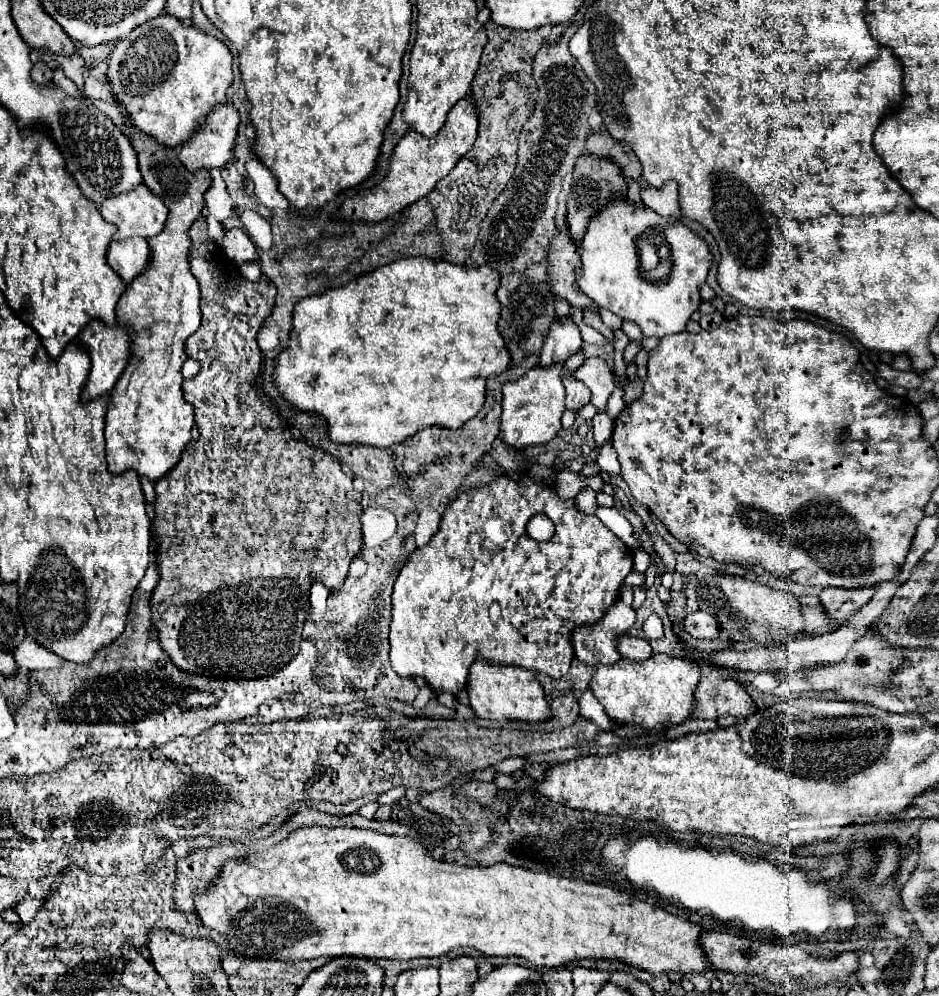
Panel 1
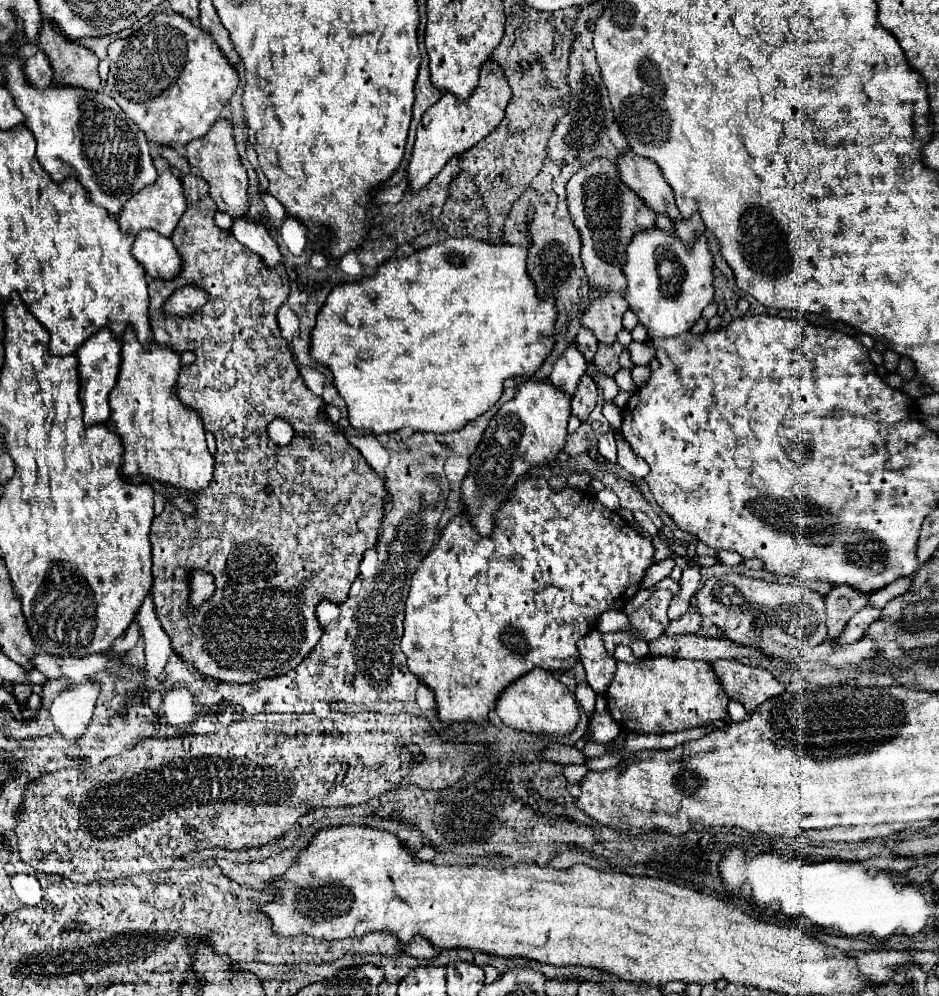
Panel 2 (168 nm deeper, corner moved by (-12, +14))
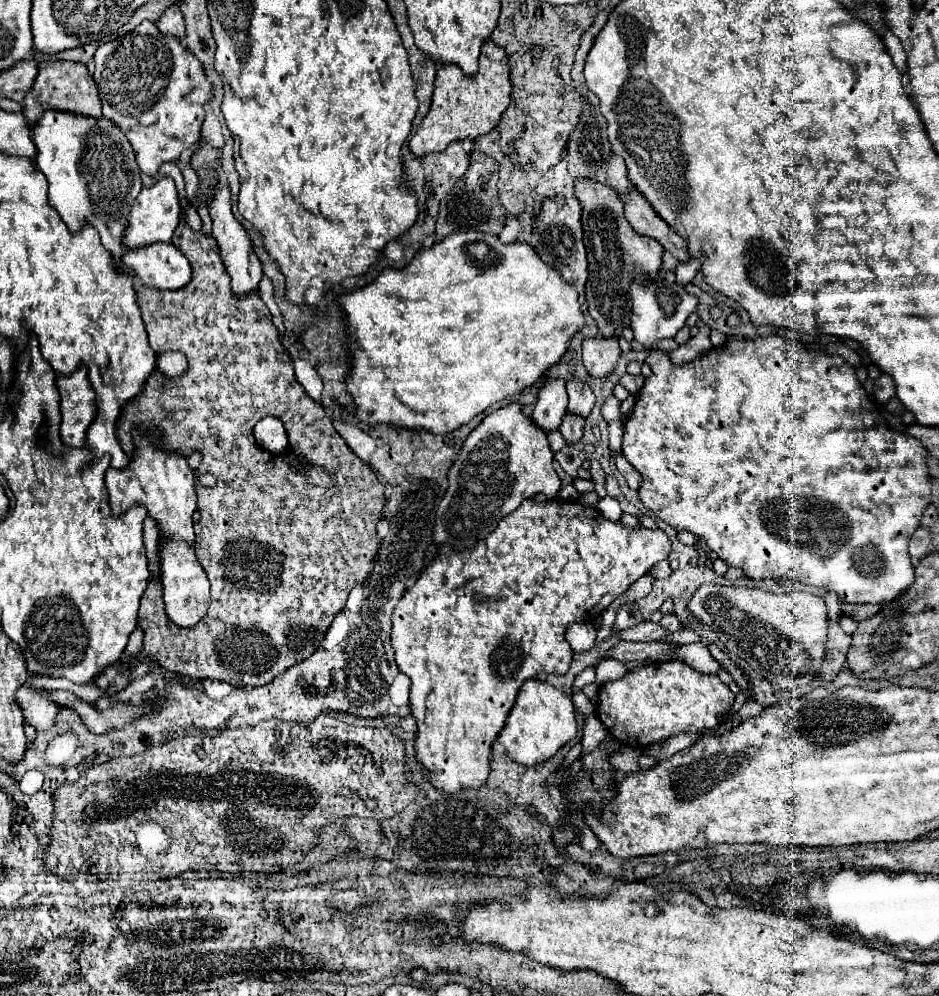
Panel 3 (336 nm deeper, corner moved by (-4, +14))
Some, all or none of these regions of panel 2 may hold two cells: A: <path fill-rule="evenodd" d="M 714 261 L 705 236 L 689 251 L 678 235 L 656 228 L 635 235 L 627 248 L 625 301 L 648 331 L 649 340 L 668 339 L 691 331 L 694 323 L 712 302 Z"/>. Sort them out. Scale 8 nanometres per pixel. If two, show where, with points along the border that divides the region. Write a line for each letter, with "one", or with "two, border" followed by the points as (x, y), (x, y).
A: one

